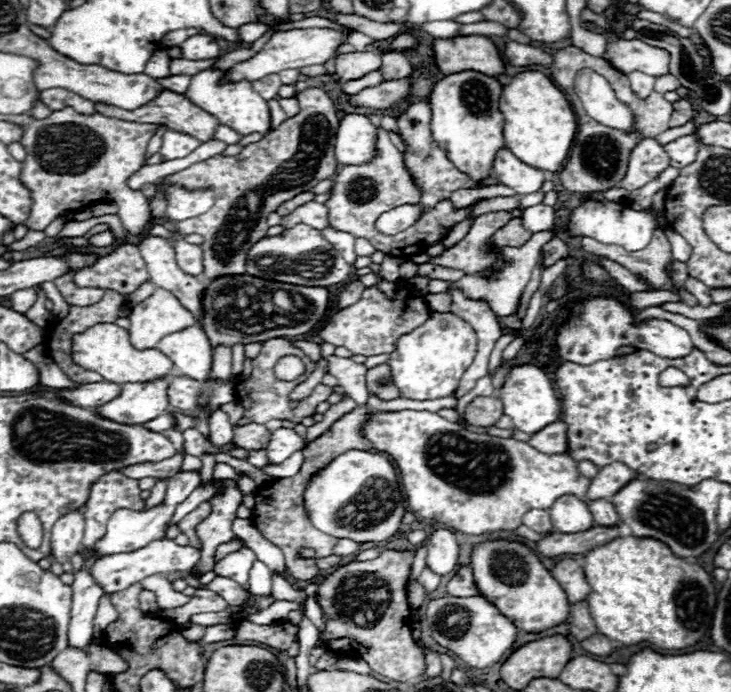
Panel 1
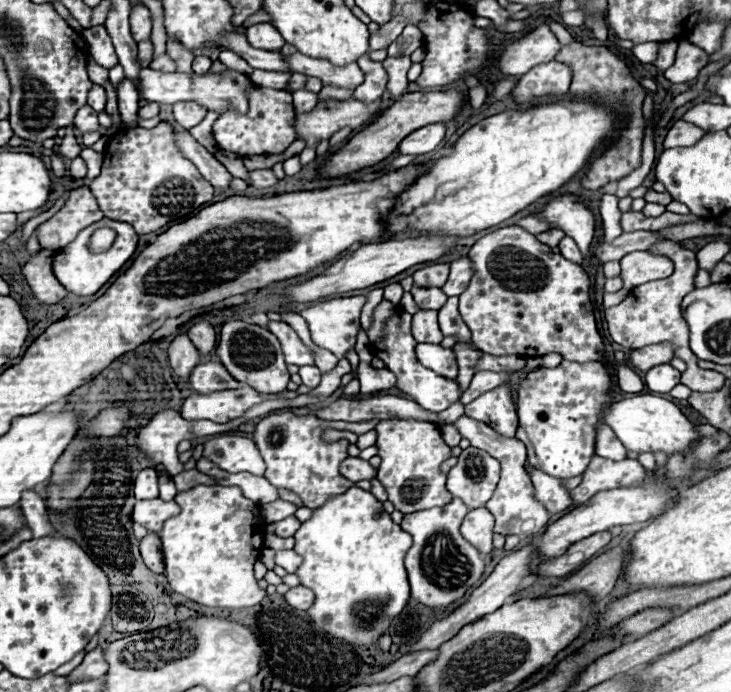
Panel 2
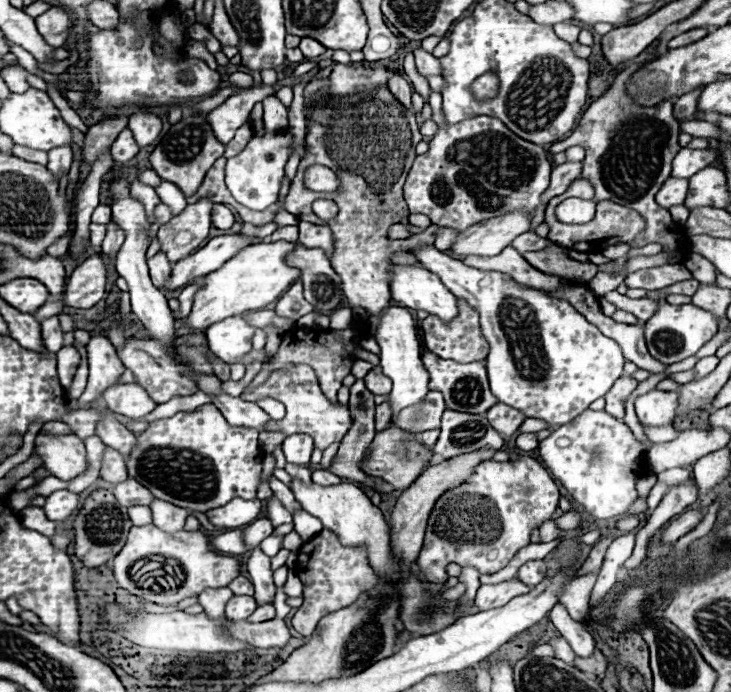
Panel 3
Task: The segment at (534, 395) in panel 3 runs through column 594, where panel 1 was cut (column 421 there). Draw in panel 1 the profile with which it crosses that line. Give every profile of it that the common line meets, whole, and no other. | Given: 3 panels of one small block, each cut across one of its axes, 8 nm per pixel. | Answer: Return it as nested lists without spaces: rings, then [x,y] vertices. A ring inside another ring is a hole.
[[[434,312],[416,332],[402,336],[398,340],[396,352],[390,354],[390,368],[392,368],[392,382],[400,388],[404,398],[412,400],[432,400],[450,396],[462,374],[468,370],[476,356],[476,334],[468,322],[450,314]]]

